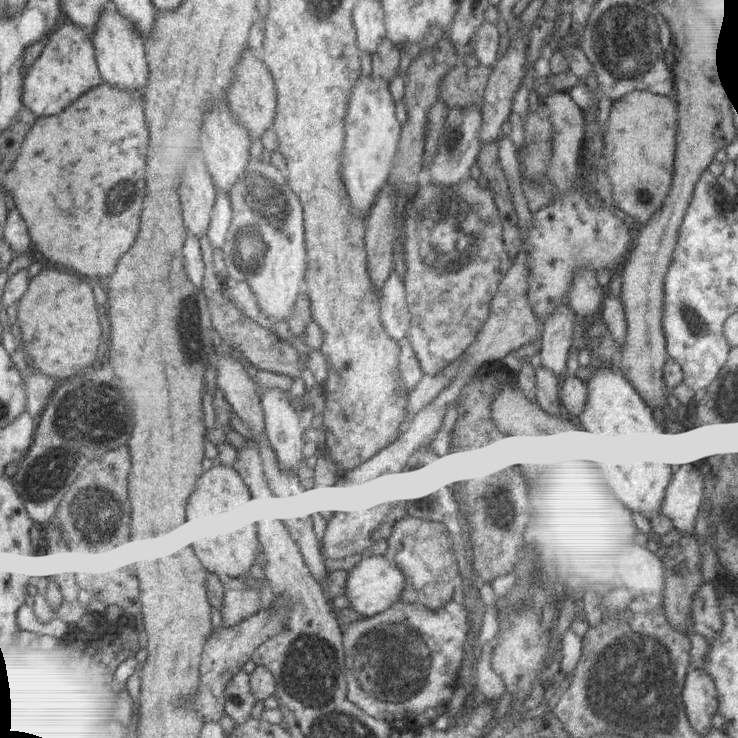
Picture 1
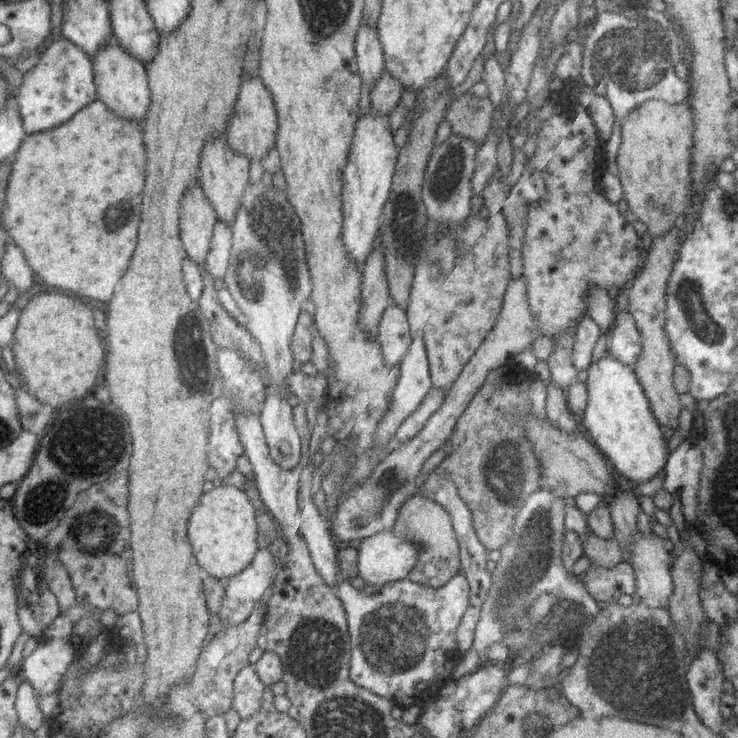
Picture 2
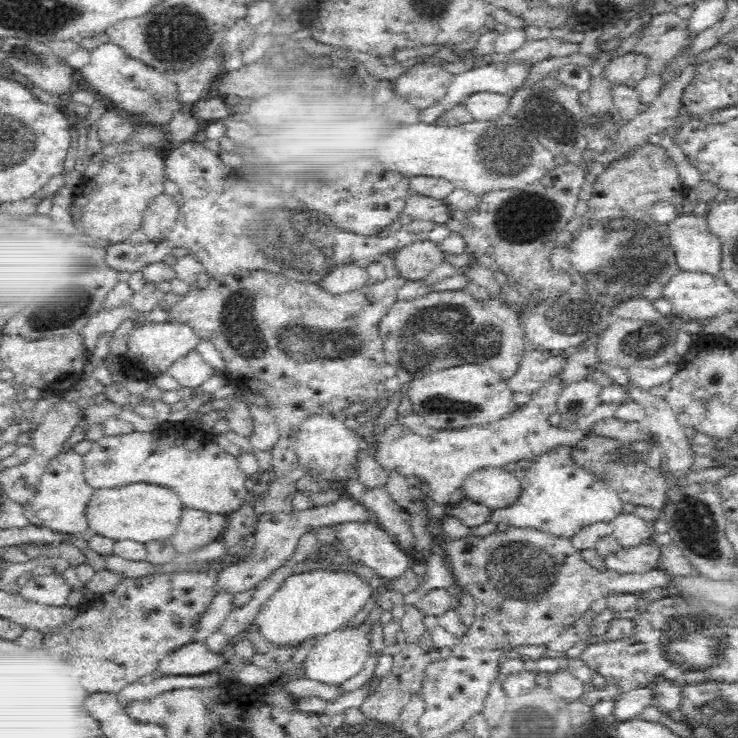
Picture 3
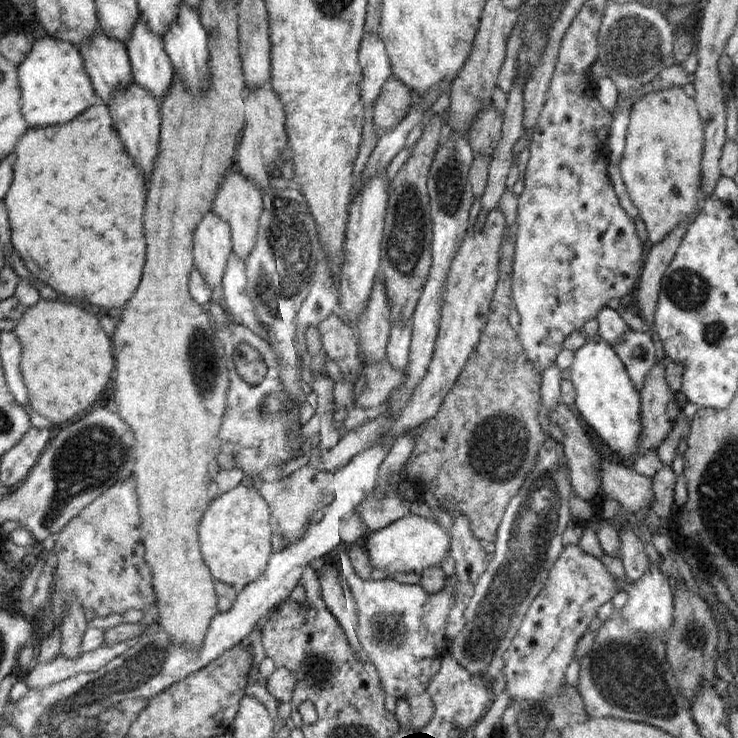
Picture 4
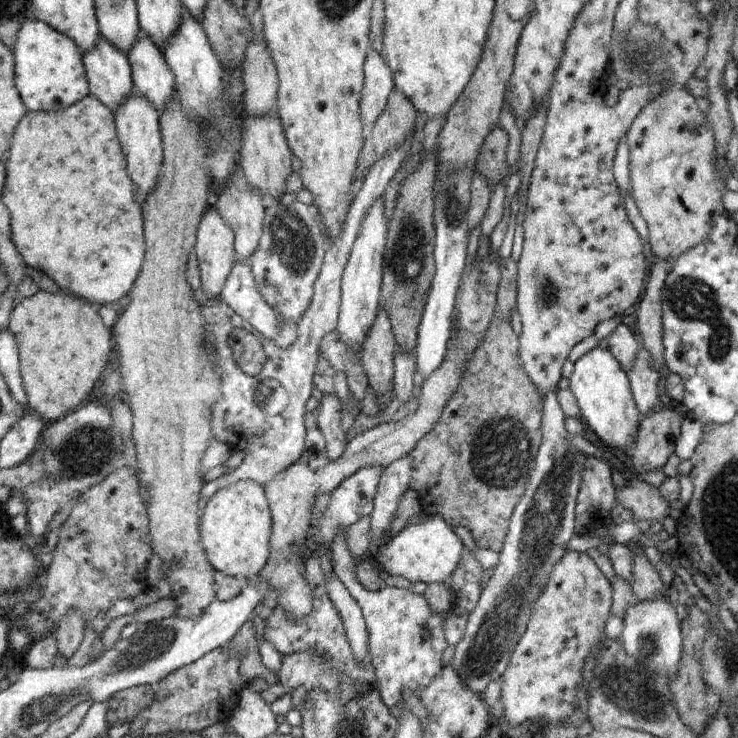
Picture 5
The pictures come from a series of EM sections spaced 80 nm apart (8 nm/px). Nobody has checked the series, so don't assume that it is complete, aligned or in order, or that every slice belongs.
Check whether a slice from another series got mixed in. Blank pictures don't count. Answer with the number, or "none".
3

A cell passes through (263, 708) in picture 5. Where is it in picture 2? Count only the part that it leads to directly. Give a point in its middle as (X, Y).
(249, 689)

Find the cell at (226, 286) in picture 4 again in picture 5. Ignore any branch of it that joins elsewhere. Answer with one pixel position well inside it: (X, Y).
(240, 291)

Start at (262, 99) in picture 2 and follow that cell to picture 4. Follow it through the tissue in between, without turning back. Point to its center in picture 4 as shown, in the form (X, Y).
(259, 135)

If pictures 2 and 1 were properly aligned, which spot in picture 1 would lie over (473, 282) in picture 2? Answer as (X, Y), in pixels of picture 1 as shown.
(466, 278)

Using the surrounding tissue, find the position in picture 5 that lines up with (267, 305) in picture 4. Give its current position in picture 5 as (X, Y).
(265, 294)

